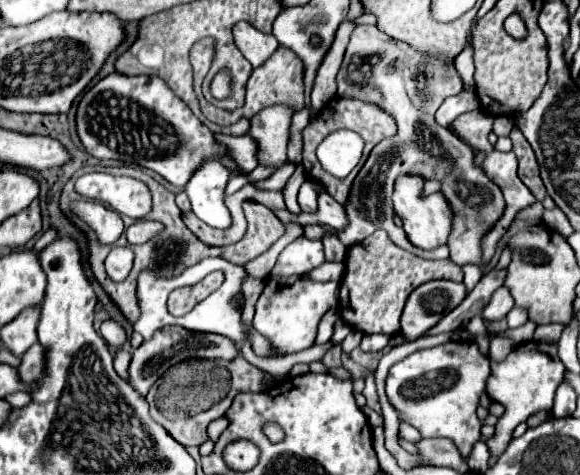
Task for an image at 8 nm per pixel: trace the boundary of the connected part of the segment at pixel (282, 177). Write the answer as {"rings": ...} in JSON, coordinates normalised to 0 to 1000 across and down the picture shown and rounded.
{"rings":[[[507,345],[486,349],[479,362],[472,362],[466,375],[459,379],[431,379],[431,387],[438,387],[448,400],[469,400],[469,404],[490,404],[497,375],[503,371],[503,354],[510,354]]]}

